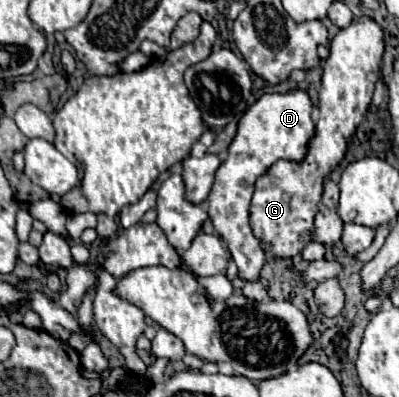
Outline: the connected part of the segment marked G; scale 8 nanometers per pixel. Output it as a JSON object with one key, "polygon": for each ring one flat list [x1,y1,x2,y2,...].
{"polygon":[[358,18,334,36,322,74,316,132,310,138,306,158,302,162,278,160,256,182,250,202,250,228,262,246,266,246,266,254,290,260,298,256,312,240,314,214,318,214,324,180,344,160,348,144,368,112,374,84,382,66,382,54,382,28,370,18]]}

